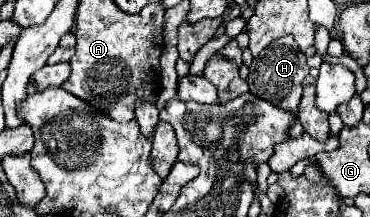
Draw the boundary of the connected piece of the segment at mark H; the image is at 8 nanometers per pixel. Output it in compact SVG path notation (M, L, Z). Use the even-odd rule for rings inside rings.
M283 36L277 38L275 42L271 42L261 54L259 58L255 58L249 66L249 92L255 96L261 96L263 100L269 100L273 104L281 104L281 108L289 108L293 112L297 112L299 108L299 100L303 94L301 82L305 80L305 76L309 74L309 66L307 66L307 58L305 54L297 48L297 42L293 40L293 36Z

